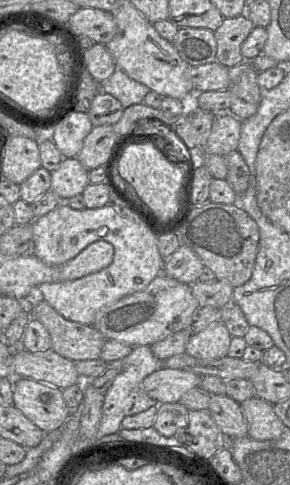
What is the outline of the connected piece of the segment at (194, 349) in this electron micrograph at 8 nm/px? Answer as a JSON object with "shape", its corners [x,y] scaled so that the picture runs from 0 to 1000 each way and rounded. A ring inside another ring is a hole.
{"shape":[[[766,662],[734,666],[693,685],[659,691],[638,726],[679,740],[759,740],[783,734],[797,697]]]}

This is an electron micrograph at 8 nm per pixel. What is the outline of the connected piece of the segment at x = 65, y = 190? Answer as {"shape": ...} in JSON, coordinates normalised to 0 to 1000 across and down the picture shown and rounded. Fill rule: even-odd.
{"shape":[[[266,324],[217,326],[197,348],[176,355],[176,392],[197,398],[214,414],[283,400],[307,379],[307,351]]]}

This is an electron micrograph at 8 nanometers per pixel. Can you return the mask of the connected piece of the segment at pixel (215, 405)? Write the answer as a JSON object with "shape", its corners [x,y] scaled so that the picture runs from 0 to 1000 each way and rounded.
{"shape":[[[731,814],[717,849],[786,907],[855,899],[831,835],[797,819]]]}

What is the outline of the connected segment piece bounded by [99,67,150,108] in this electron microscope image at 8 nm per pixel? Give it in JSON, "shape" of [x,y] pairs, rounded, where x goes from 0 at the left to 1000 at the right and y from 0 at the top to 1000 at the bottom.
{"shape":[[[407,138],[379,159],[341,171],[341,186],[393,198],[428,223],[493,212],[517,188],[503,175],[448,161]]]}

